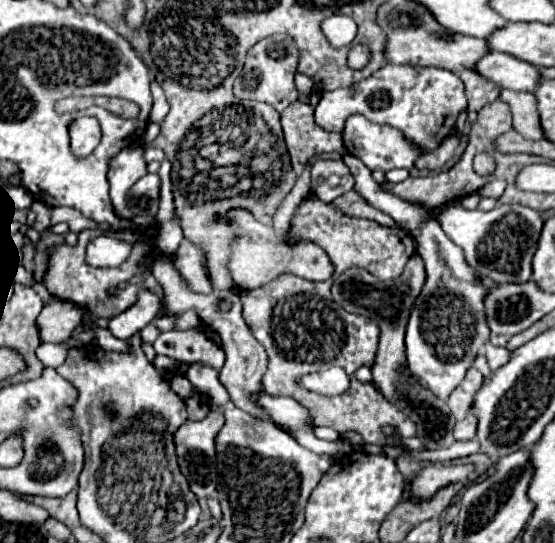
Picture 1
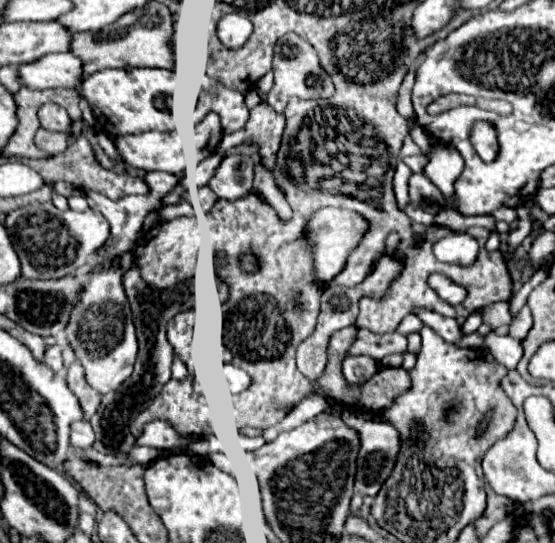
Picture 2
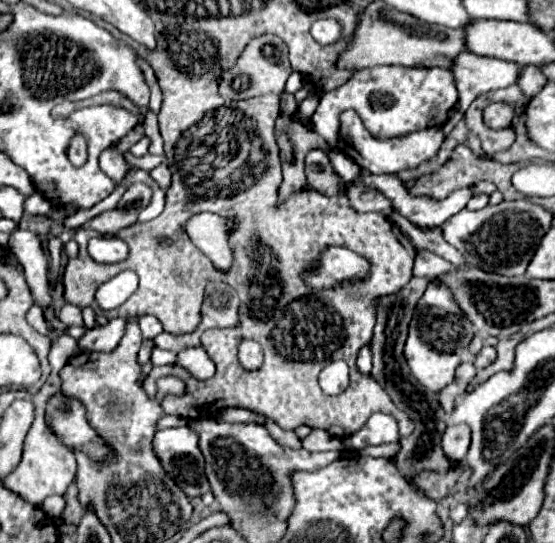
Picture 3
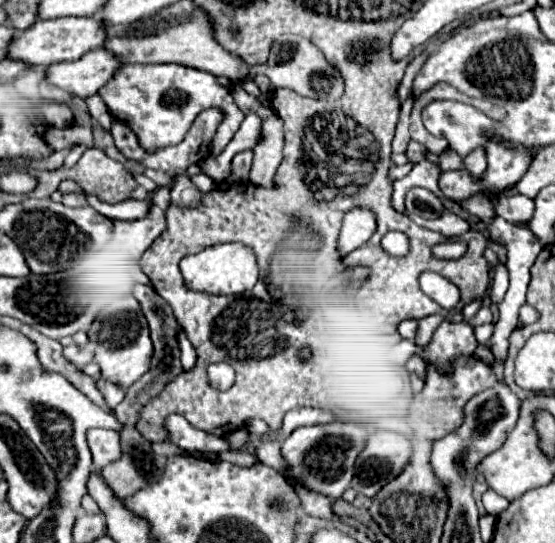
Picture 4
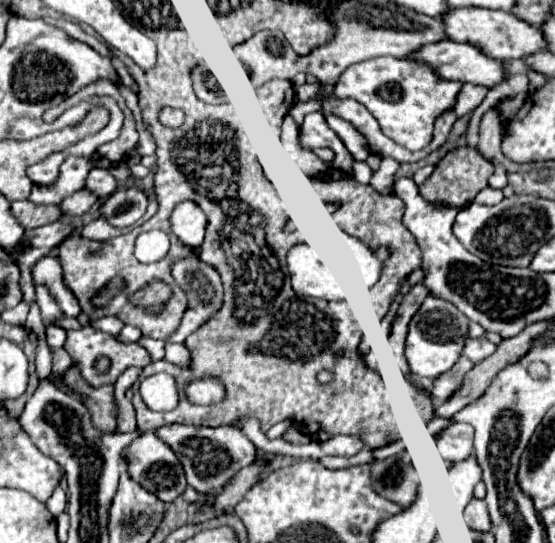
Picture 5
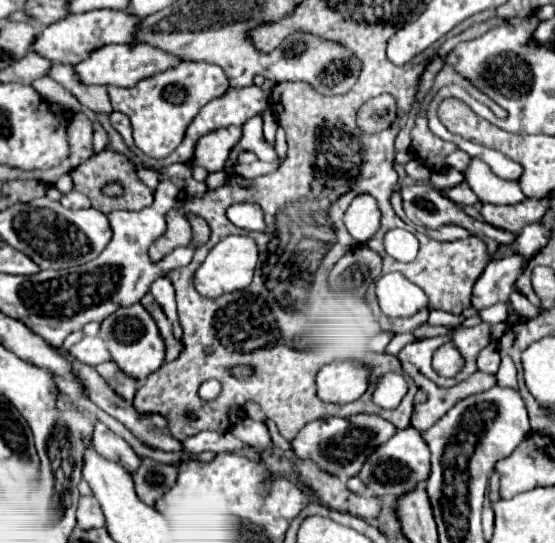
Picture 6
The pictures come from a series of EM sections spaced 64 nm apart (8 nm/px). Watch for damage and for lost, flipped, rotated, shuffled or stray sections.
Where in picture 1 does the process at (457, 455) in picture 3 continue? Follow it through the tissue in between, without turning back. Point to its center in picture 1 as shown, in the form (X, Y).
(465, 431)

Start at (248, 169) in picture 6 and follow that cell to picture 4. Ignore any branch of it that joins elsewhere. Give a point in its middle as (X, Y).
(267, 157)

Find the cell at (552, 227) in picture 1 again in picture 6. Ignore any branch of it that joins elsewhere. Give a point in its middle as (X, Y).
(5, 261)

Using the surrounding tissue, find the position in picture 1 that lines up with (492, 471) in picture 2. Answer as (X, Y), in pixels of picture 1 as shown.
(70, 472)

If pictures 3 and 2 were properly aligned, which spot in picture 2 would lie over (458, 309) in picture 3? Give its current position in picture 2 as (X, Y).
(89, 310)

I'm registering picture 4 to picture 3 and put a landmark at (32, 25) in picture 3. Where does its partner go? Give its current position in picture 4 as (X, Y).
(522, 25)

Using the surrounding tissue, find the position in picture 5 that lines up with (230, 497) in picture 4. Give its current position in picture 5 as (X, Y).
(309, 504)

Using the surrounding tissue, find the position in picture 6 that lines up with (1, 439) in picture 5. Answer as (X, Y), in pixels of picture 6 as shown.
(547, 436)

